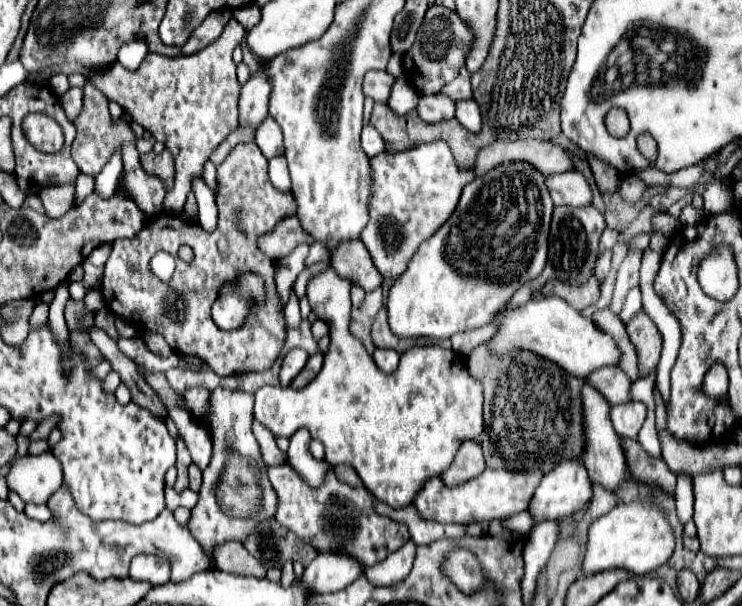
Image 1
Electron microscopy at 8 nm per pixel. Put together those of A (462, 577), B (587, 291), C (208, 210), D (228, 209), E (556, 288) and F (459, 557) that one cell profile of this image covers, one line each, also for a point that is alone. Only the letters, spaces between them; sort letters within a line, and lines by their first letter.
A F
B E
C
D

